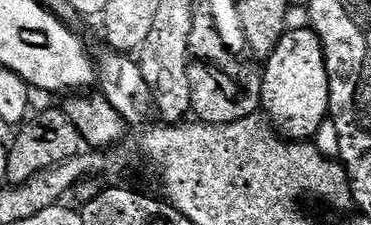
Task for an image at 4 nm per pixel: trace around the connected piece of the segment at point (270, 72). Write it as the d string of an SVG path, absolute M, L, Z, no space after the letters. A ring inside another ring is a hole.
M312 26L286 31L268 59L264 60L263 67L265 76L260 76L259 82L264 114L276 124L284 138L290 141L312 140L329 115L325 50Z

